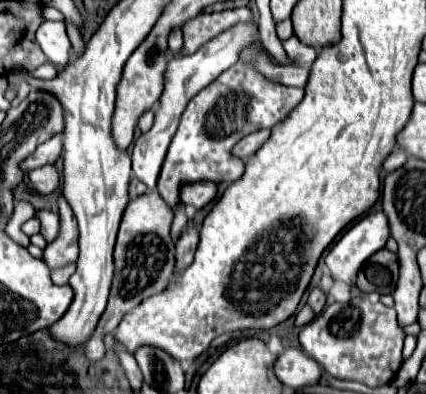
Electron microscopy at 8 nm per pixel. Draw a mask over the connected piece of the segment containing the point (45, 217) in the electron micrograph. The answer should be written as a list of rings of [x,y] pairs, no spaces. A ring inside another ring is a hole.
[[[42,210],[36,216],[40,216],[40,222],[42,222],[40,234],[46,238],[46,242],[54,242],[58,238],[58,234],[60,234],[60,218],[58,218],[58,214]]]

